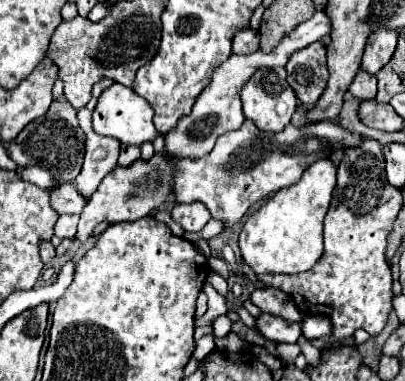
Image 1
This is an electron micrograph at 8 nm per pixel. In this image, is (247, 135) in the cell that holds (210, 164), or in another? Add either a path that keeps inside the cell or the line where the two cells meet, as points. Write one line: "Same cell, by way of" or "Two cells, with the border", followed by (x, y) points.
Same cell, by way of (228, 149)

